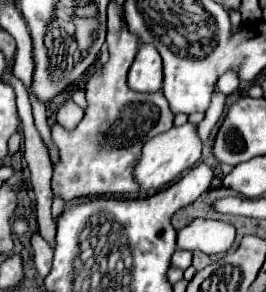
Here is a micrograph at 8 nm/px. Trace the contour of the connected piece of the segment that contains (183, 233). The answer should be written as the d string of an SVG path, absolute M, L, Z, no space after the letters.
M193 219L177 231L177 249L201 249L203 253L229 251L235 241L235 227L215 219Z

